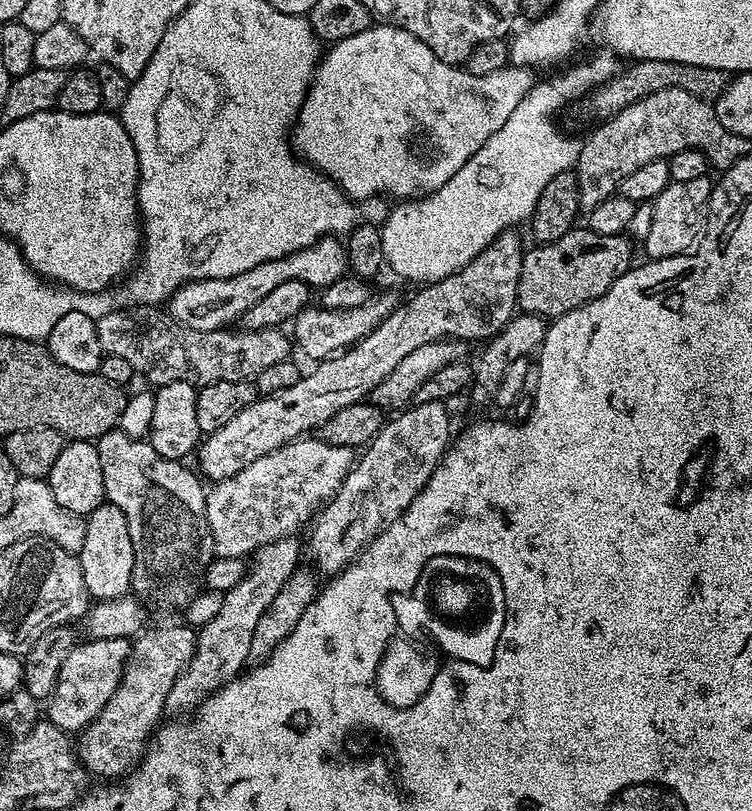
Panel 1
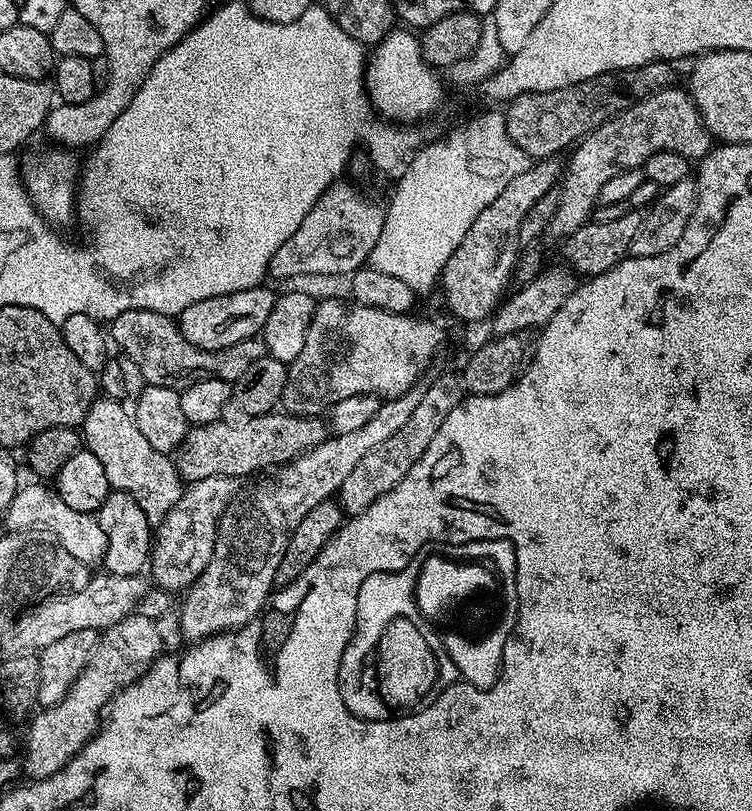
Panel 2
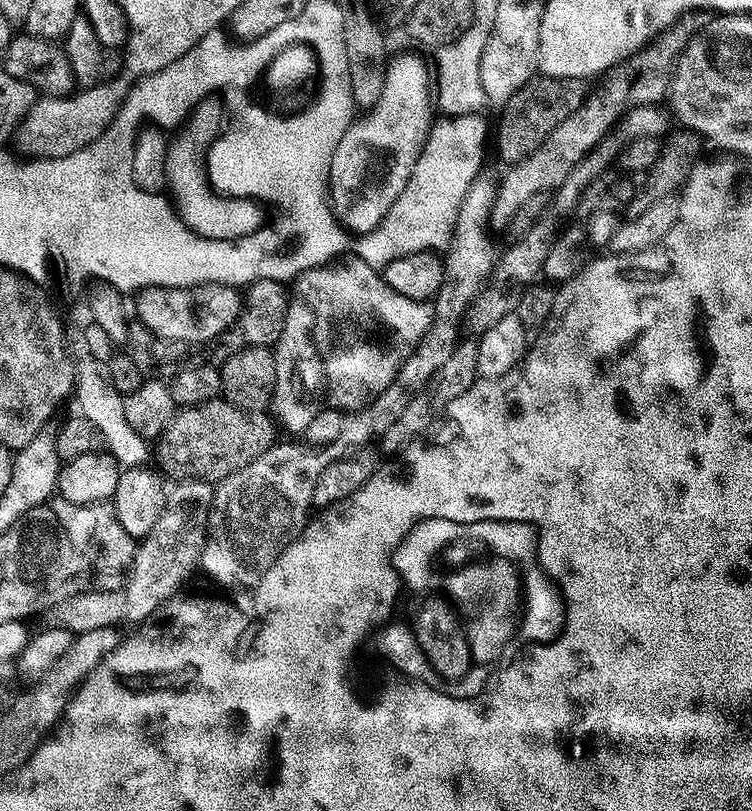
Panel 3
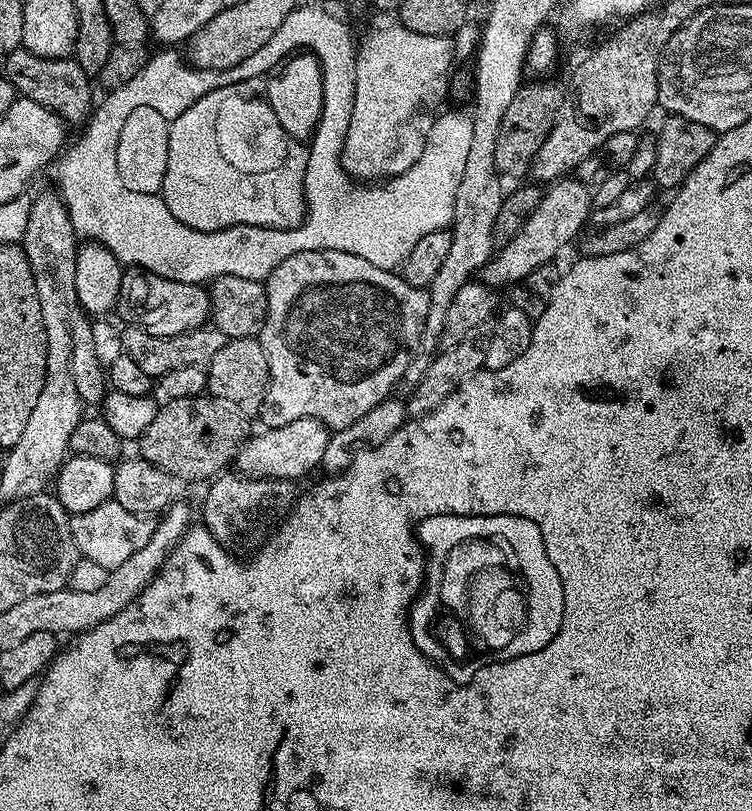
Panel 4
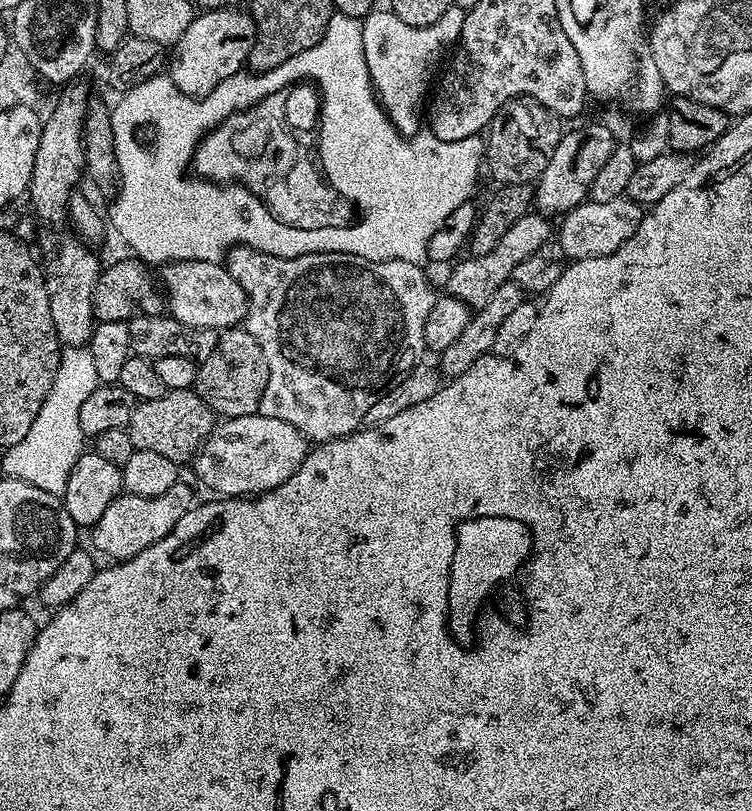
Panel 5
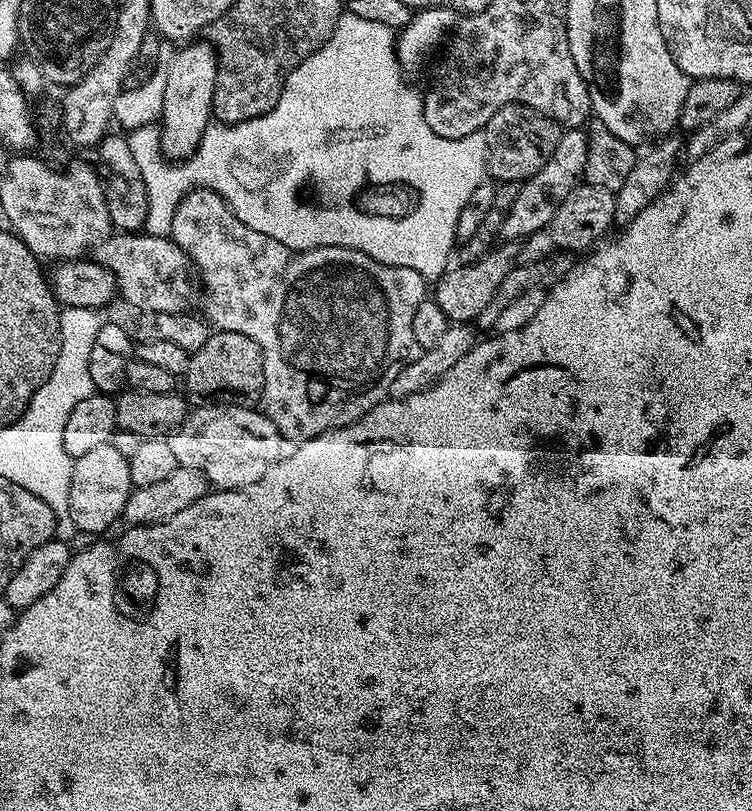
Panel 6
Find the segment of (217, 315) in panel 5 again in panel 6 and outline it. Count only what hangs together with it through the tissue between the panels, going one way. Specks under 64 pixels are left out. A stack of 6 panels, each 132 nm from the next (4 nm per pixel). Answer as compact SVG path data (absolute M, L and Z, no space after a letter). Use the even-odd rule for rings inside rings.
M117 231L103 237L90 256L114 274L119 299L135 311L178 314L197 307L198 280L192 261L167 235Z

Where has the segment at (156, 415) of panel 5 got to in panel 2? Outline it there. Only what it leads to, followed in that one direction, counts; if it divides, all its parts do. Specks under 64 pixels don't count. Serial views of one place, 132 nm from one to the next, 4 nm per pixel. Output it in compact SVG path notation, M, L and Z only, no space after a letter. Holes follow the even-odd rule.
M273 410L265 416L245 419L245 424L227 424L224 418L214 424L201 424L193 427L185 436L183 444L175 453L174 463L184 482L215 476L252 476L263 468L283 466L328 439L329 425L325 421L323 424L320 419L319 415L293 416L290 412Z

